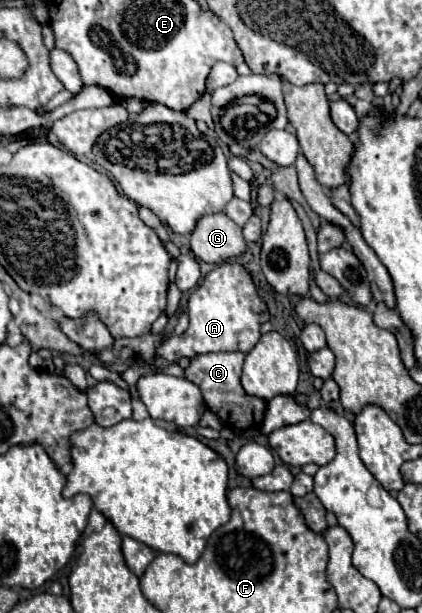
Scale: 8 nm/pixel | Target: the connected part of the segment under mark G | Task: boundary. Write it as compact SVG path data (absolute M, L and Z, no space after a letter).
M225 213L205 215L191 233L191 251L205 263L221 265L227 259L239 257L247 251L247 241L241 227Z

